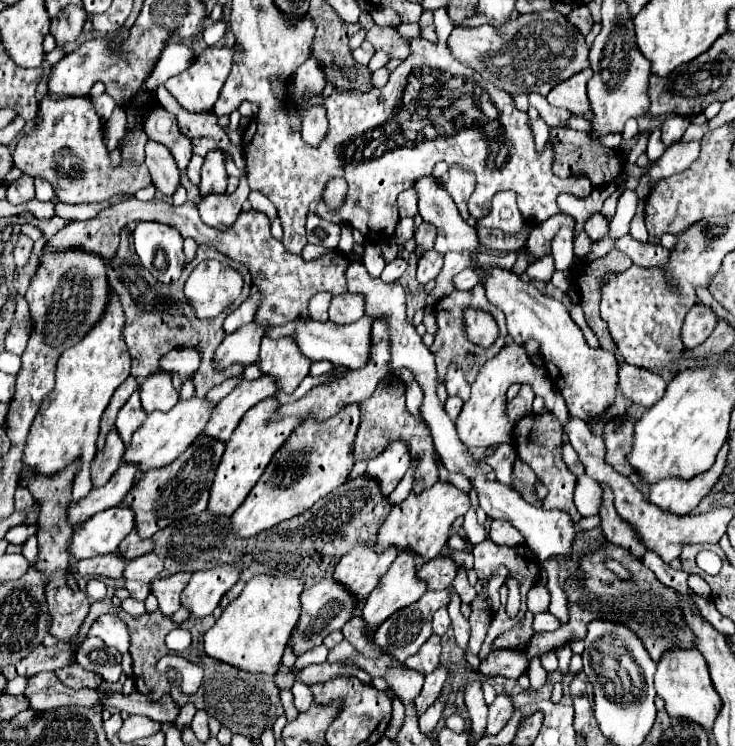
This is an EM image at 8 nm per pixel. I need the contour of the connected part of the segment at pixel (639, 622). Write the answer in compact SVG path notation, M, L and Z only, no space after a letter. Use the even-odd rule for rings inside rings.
M605 543L599 549L593 551L583 551L577 557L577 573L575 579L565 581L565 597L567 597L567 609L569 609L569 621L563 623L559 629L551 633L533 633L525 649L495 649L489 653L489 657L481 663L481 673L483 675L503 675L503 677L521 677L527 671L527 665L531 663L533 657L541 657L547 651L559 649L561 645L573 641L573 639L585 639L587 635L587 625L593 619L605 619L605 621L615 621L631 629L651 655L655 663L661 661L661 657L671 651L673 647L679 649L697 649L695 643L695 633L691 627L685 623L683 615L683 605L689 605L695 615L699 615L697 605L693 603L695 593L679 593L673 587L663 585L651 569L647 569L635 555L631 555L627 549ZM607 559L619 561L631 575L631 579L619 579L607 565Z

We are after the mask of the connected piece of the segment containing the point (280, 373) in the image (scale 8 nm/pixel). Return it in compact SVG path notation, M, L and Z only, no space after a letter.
M263 337L259 365L263 373L277 377L277 385L283 393L293 393L303 377L309 375L311 361L299 351L293 337Z

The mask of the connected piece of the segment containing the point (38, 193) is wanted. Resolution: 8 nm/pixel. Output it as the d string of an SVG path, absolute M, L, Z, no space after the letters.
M35 179L35 199L37 201L53 201L55 199L53 187L41 179Z

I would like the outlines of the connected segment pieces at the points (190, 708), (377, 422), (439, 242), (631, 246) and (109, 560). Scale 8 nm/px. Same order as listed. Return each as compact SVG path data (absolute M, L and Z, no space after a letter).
M187 703L181 707L179 717L177 718L177 728L183 729L187 725L191 725L192 719L196 713L196 708L192 703Z
M389 373L389 377L385 377L385 381L381 381L377 391L361 403L361 429L357 433L353 453L355 453L357 461L373 459L377 453L381 453L381 449L385 449L385 445L389 441L393 441L393 439L407 441L413 457L415 455L421 457L421 463L419 463L417 475L415 475L415 483L413 483L413 489L419 493L421 489L433 485L433 481L439 479L439 473L437 473L437 465L435 465L435 457L433 457L431 433L429 433L425 423L421 423L419 419L415 419L407 411L407 407L405 407L405 389L407 389L405 383L395 373Z
M433 175L429 177L421 177L413 183L413 189L419 195L419 215L423 217L423 221L433 223L437 227L437 239L435 239L435 251L445 253L445 251L477 251L477 231L475 227L467 225L467 221L459 215L451 195L447 193L445 185L441 185Z
M629 233L625 237L619 237L615 241L615 247L619 251L623 251L625 255L629 255L633 259L635 265L643 265L643 267L653 267L653 265L665 265L665 261L669 259L669 249L665 249L659 243L641 243L637 239L633 239Z
M107 553L107 555L99 555L99 557L91 557L91 559L81 559L77 563L77 571L81 575L99 575L99 577L113 577L113 579L119 579L123 577L123 571L125 571L125 565L129 561L119 555L119 553Z

